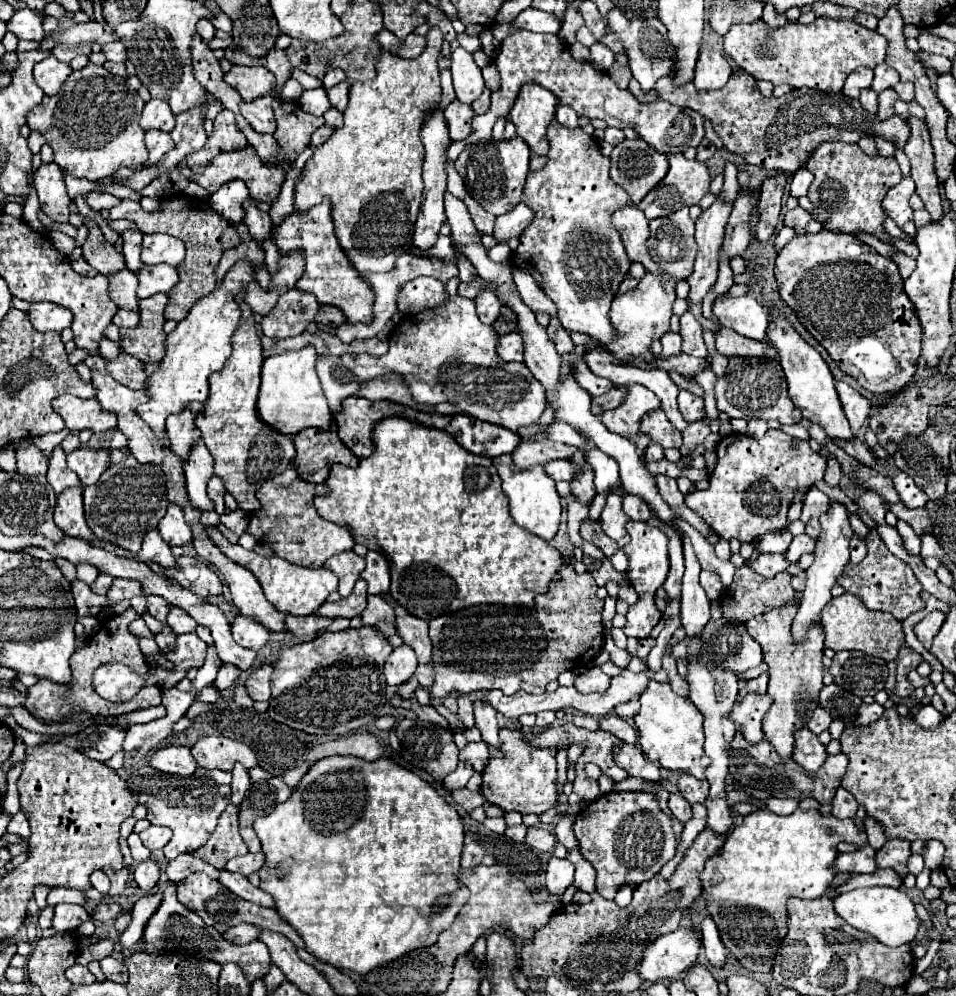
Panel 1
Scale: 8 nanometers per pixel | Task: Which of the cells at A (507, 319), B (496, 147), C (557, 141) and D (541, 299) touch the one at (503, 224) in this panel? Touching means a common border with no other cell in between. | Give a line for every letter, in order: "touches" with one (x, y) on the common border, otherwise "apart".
A: apart
B: touches (509, 211)
C: touches (532, 217)
D: apart

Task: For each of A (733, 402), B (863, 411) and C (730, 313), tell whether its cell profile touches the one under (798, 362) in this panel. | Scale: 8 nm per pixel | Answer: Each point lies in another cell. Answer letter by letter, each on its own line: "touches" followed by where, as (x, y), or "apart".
A: touches (787, 390)
B: touches (843, 410)
C: touches (768, 321)

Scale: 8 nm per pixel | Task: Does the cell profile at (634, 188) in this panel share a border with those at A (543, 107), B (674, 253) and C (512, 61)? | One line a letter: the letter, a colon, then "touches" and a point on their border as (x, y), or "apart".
A: apart
B: apart
C: touches (652, 147)

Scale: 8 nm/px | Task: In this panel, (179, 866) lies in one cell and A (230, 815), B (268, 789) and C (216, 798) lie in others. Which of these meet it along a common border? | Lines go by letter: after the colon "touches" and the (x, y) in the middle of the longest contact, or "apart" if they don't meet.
A: touches (206, 861)
B: apart
C: touches (180, 854)

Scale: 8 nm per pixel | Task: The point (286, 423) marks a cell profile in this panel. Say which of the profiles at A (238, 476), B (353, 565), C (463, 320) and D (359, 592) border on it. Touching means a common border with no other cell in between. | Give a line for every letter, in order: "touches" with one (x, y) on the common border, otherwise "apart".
A: touches (257, 411)
B: apart
C: touches (321, 387)
D: apart

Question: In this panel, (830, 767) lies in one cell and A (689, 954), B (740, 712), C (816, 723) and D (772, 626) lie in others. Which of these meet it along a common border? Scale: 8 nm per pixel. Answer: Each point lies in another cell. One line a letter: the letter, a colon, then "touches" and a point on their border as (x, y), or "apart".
A: apart
B: touches (748, 741)
C: apart
D: touches (776, 750)

